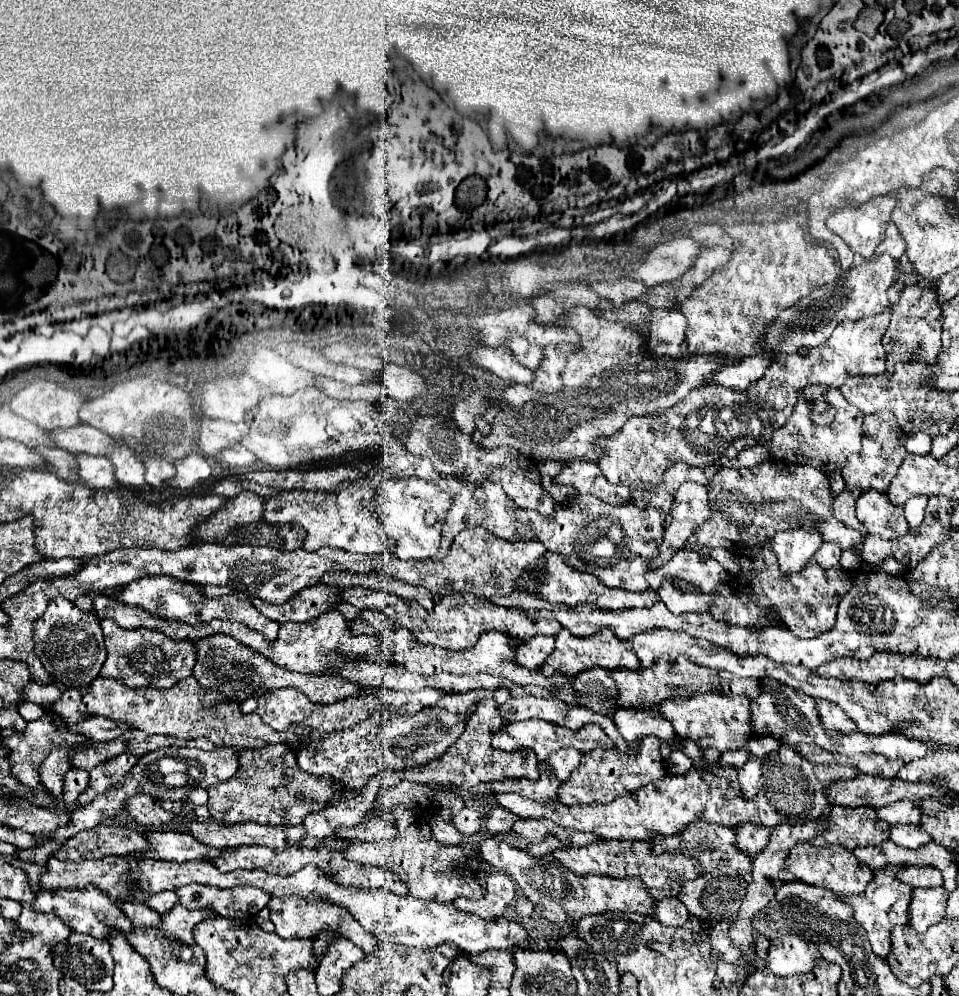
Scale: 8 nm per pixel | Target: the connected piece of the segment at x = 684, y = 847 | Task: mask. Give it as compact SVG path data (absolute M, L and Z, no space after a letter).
M694 822L686 830L674 834L674 836L656 836L652 840L652 850L654 850L654 855L661 855L664 852L674 852L676 854L684 854L684 856L692 856L692 858L700 860L700 864L702 864L702 868L706 872L710 872L712 868L722 866L722 864L734 866L734 868L740 868L740 870L752 870L752 858L738 850L734 830L732 828L722 828L718 824Z

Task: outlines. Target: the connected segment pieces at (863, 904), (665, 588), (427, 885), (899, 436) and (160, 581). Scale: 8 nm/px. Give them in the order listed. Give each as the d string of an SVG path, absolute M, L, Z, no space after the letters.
M886 866L884 870L876 872L876 878L868 884L866 892L862 896L844 896L842 900L846 904L850 904L854 908L852 918L866 930L868 940L872 944L872 950L876 956L888 960L890 956L890 932L894 926L900 924L908 924L908 906L910 906L910 896L912 896L912 888L898 882L898 878L894 876L898 870L902 870L902 866Z
M664 582L658 588L658 594L660 594L660 600L668 606L668 610L672 614L686 614L686 612L704 614L704 612L708 612L708 606L710 606L708 604L710 600L706 594L686 594L670 582Z
M396 824L396 838L378 840L378 842L364 842L364 840L350 840L350 844L342 850L346 860L356 864L374 864L374 866L388 866L392 868L400 880L408 886L410 894L422 900L436 900L436 902L454 902L458 898L479 900L483 898L482 886L476 882L476 876L466 868L458 872L458 862L464 864L468 858L460 846L442 846L426 824L414 824L410 830L402 830L402 824Z
M878 412L878 414L872 414L872 416L864 416L862 450L858 454L850 456L850 460L846 460L846 464L842 468L844 490L834 498L834 504L832 504L832 516L836 520L840 520L842 524L846 524L850 528L860 530L862 534L866 534L862 530L862 524L858 524L856 514L854 514L856 498L870 488L874 488L878 492L886 492L892 478L896 476L898 466L906 458L904 444L906 444L906 432L902 432L902 428L898 428L898 420L894 420L892 412Z
M146 576L140 580L130 582L128 586L124 586L118 592L118 600L124 604L132 604L132 606L140 606L144 610L148 610L154 616L166 618L166 620L178 620L178 622L186 622L186 624L200 624L200 622L210 622L212 618L220 618L220 620L236 620L242 622L244 626L248 626L250 630L260 632L266 640L276 640L278 638L278 628L280 624L266 618L264 614L260 614L252 602L244 602L238 600L234 596L220 596L220 598L206 598L202 594L200 588L194 588L192 584L182 584L180 580L174 580L170 576Z

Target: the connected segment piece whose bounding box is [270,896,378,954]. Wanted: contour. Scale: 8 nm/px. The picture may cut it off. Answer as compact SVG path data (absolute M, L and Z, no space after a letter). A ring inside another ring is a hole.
M270 898L270 920L276 926L276 934L282 938L314 938L320 930L332 928L334 932L342 934L344 938L352 940L364 954L372 954L378 948L378 940L374 934L366 932L348 912L346 908L338 908L338 904L332 904L330 900L318 900L318 898Z

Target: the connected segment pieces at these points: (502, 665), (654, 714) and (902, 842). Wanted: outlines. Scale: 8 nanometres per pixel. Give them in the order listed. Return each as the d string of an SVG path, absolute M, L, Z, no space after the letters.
M366 608L366 610L360 610L358 614L358 620L354 620L354 624L346 622L350 632L360 636L360 634L368 634L368 636L374 636L378 638L378 652L374 652L374 656L358 656L360 660L366 660L366 662L376 662L376 664L382 664L382 666L406 666L406 670L410 672L416 672L416 674L440 674L440 672L450 672L450 674L476 674L476 672L486 672L486 674L492 674L492 676L500 676L500 678L506 678L518 686L528 686L528 684L534 684L534 686L540 686L540 688L546 688L550 692L554 692L556 696L560 696L560 700L568 706L580 706L578 702L578 696L576 696L576 690L572 688L572 678L566 678L564 680L560 678L560 688L558 688L558 674L554 676L544 676L540 670L524 670L522 666L516 664L516 658L514 658L514 648L510 648L510 642L508 642L508 636L502 636L502 632L486 632L486 636L480 636L476 646L466 650L466 652L448 652L448 650L436 650L434 646L426 646L422 642L416 640L416 636L410 634L408 628L404 626L396 626L392 620L388 620L384 616L384 612L378 612L378 608Z
M620 708L614 712L614 724L628 742L642 740L648 734L654 734L662 740L676 738L672 724L666 722L658 710L650 710L650 708L648 710Z
M894 824L890 828L890 840L898 846L904 846L904 848L920 848L920 846L932 842L930 834L924 828L904 826L904 824Z

